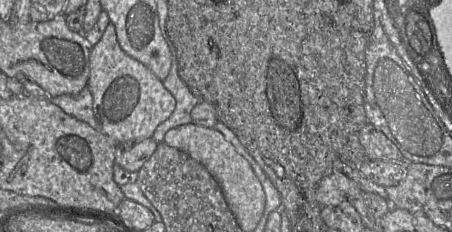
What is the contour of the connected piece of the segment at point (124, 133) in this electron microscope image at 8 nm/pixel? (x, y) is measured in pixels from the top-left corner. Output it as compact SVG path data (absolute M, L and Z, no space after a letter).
M113 23L106 27L101 39L92 46L89 59L88 88L93 97L93 110L100 130L116 144L151 138L157 126L175 108L175 99L163 82L143 63L120 47Z

